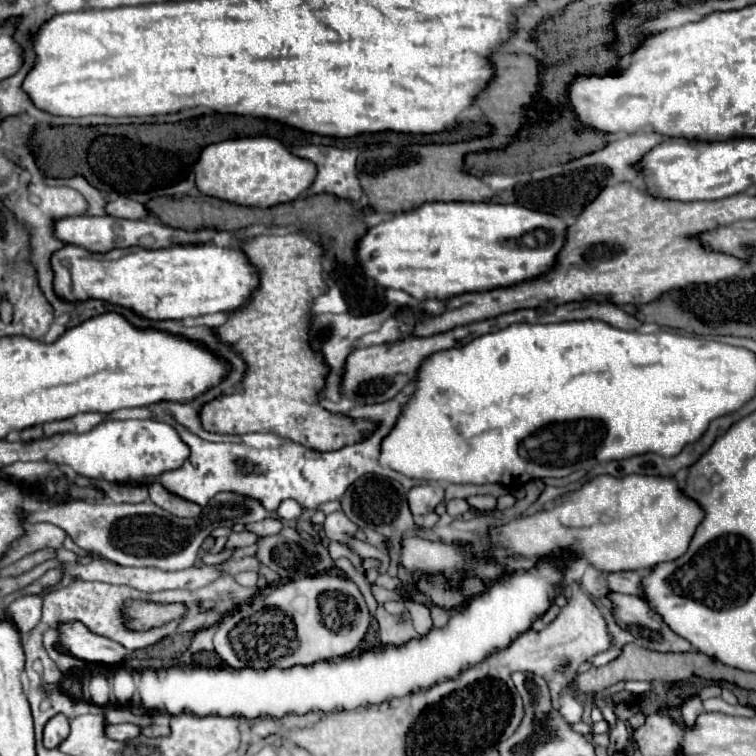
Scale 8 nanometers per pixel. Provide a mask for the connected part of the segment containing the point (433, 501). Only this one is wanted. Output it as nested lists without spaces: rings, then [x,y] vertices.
[[[425,483],[425,485],[417,485],[407,493],[407,501],[409,501],[409,509],[415,517],[419,515],[427,515],[431,513],[441,501],[443,501],[443,487],[437,483]]]

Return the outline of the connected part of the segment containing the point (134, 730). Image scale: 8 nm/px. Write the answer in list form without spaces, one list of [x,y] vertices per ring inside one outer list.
[[[125,723],[125,725],[105,725],[105,735],[109,739],[115,739],[115,741],[127,741],[131,737],[137,737],[141,733],[141,729],[137,725],[131,725],[131,723]]]

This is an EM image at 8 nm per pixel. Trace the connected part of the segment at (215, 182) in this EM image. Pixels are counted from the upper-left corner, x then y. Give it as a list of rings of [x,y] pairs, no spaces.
[[[245,137],[213,143],[203,149],[197,165],[197,189],[203,195],[225,199],[237,205],[271,207],[293,201],[315,181],[317,167],[313,161],[293,155],[279,139],[273,137]]]

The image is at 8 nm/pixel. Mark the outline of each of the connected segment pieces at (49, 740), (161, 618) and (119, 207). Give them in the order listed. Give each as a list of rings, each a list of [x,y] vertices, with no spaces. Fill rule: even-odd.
[[[55,715],[47,721],[45,731],[43,731],[43,745],[45,749],[55,749],[61,745],[61,741],[67,737],[69,733],[69,719],[65,715]]]
[[[127,599],[121,609],[125,625],[131,631],[147,631],[187,613],[185,603],[153,603],[143,599]]]
[[[119,197],[117,201],[107,203],[105,209],[111,217],[123,217],[123,219],[149,219],[151,217],[149,209],[143,203],[133,201],[129,197]]]

